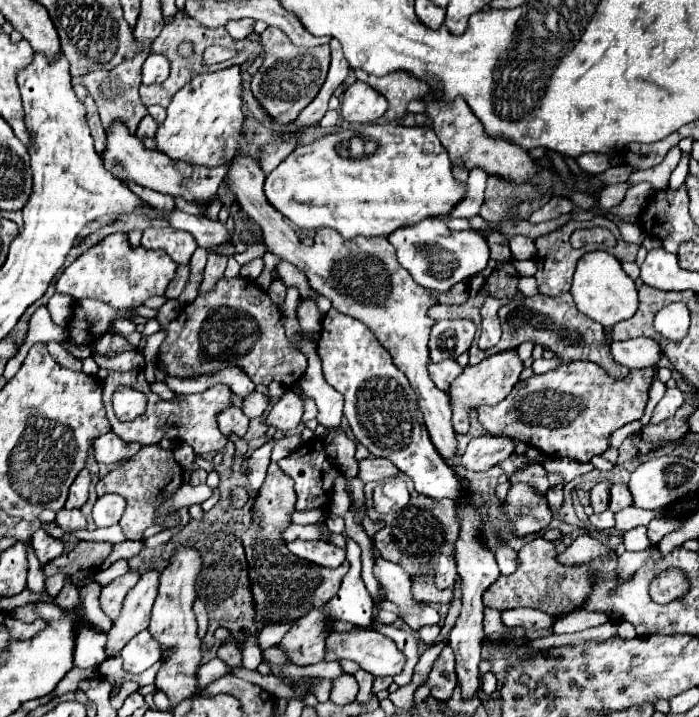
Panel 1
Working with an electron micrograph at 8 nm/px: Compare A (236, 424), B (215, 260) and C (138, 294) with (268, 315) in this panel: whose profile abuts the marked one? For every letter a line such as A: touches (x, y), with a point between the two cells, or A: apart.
A: apart
B: touches (213, 286)
C: apart

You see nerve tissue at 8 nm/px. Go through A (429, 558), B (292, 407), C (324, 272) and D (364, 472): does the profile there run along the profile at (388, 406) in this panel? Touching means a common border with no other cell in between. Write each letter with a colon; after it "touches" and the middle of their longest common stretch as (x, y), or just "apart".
A: touches (438, 498)
B: apart
C: touches (405, 376)
D: touches (388, 461)

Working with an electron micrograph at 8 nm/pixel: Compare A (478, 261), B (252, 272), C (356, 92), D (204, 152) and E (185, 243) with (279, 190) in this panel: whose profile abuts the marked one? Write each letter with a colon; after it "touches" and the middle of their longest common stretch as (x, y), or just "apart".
A: touches (417, 223)
B: apart
C: touches (365, 123)
D: apart
E: apart

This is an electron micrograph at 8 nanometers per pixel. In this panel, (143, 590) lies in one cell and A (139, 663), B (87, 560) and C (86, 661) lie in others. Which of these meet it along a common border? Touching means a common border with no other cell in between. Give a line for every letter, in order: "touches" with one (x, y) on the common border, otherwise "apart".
A: touches (131, 639)
B: apart
C: touches (105, 645)

